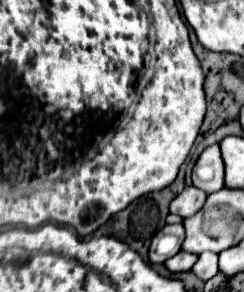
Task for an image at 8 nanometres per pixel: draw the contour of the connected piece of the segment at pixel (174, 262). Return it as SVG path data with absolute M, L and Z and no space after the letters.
M178 252L178 254L174 254L172 258L168 258L168 260L164 262L164 266L166 266L172 274L178 274L178 272L188 272L188 270L192 270L192 266L196 264L196 260L198 260L196 254Z

